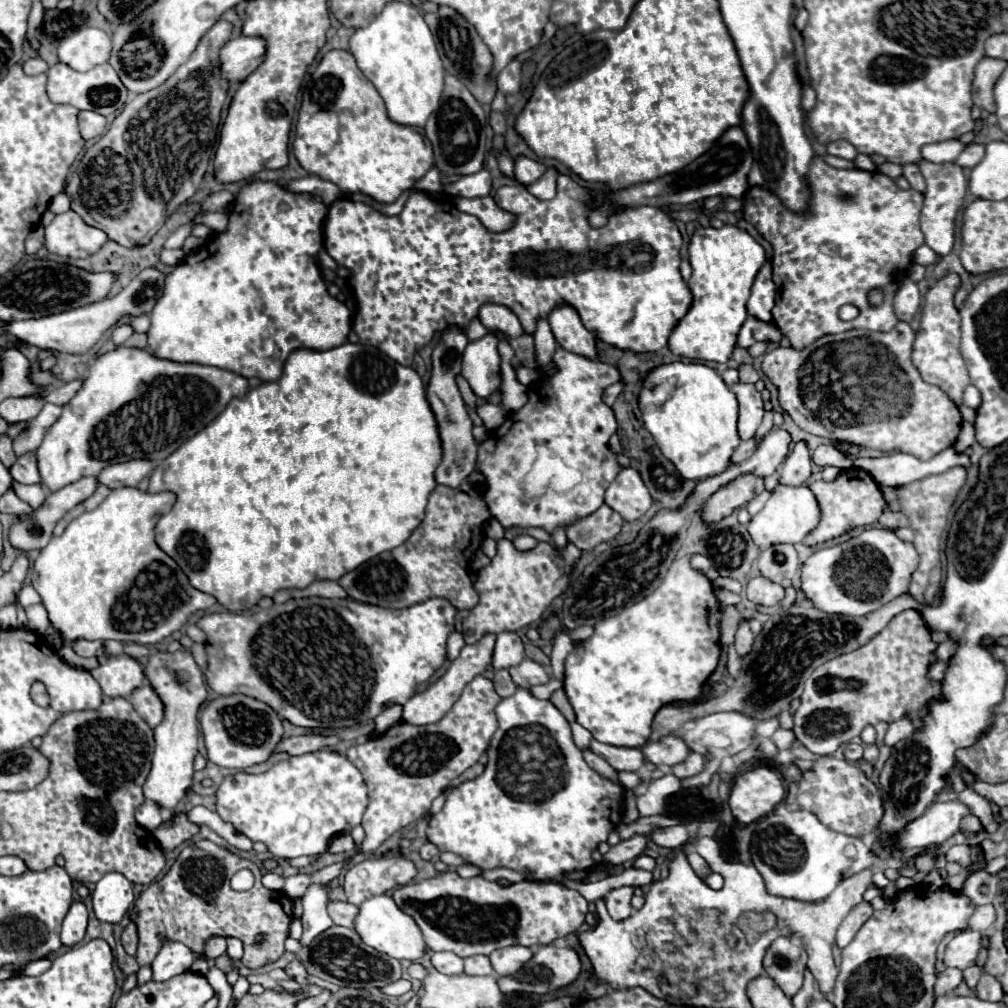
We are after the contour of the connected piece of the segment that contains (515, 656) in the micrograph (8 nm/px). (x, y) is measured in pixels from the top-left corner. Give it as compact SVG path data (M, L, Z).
M500 632L494 648L492 666L494 670L504 670L516 666L524 660L524 644L516 632Z

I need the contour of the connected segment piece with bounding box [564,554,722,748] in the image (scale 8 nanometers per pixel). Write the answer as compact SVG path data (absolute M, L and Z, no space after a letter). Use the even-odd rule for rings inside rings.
M692 554L682 556L682 558L676 558L672 562L672 566L670 566L670 570L668 570L668 574L664 578L664 582L660 584L660 588L654 594L646 596L638 604L632 604L630 608L624 608L618 616L612 616L612 618L606 618L606 620L598 622L594 626L592 638L578 642L576 648L574 648L574 652L566 658L564 690L566 690L566 696L570 700L570 706L574 708L576 722L580 726L584 726L602 744L612 744L612 746L620 746L620 748L642 748L648 742L648 736L652 734L652 720L654 720L656 712L664 704L674 704L674 702L684 702L684 700L698 700L702 696L704 682L710 678L710 674L718 666L718 660L720 660L720 618L722 618L720 604L718 604L718 598L714 594L714 586L710 582L710 578L702 570L692 568L690 566L690 558L692 558Z

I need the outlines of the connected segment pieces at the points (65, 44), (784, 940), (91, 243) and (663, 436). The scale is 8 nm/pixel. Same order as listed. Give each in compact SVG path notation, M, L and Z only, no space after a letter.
M82 28L62 40L58 48L58 58L72 70L86 72L98 64L108 62L110 52L112 52L112 42L104 30Z
M780 936L766 950L764 970L786 996L794 996L802 986L806 960L808 954L798 940L792 940L792 936Z
M68 210L64 214L58 214L46 228L44 246L52 254L88 258L90 254L100 250L104 242L108 242L108 236L102 230L88 226L76 212Z
M672 362L654 368L642 386L640 392L640 410L646 430L654 436L658 448L662 454L676 466L680 476L688 480L704 480L710 476L718 476L732 464L732 452L740 444L738 436L738 400L728 390L720 374L704 364L684 364L684 362Z

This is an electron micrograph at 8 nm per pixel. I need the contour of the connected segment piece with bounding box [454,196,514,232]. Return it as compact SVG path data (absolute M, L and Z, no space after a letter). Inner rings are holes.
M484 196L484 198L456 198L456 208L472 214L476 218L480 218L484 222L484 226L492 232L502 232L508 230L514 224L514 216L500 210L494 202L492 196Z

